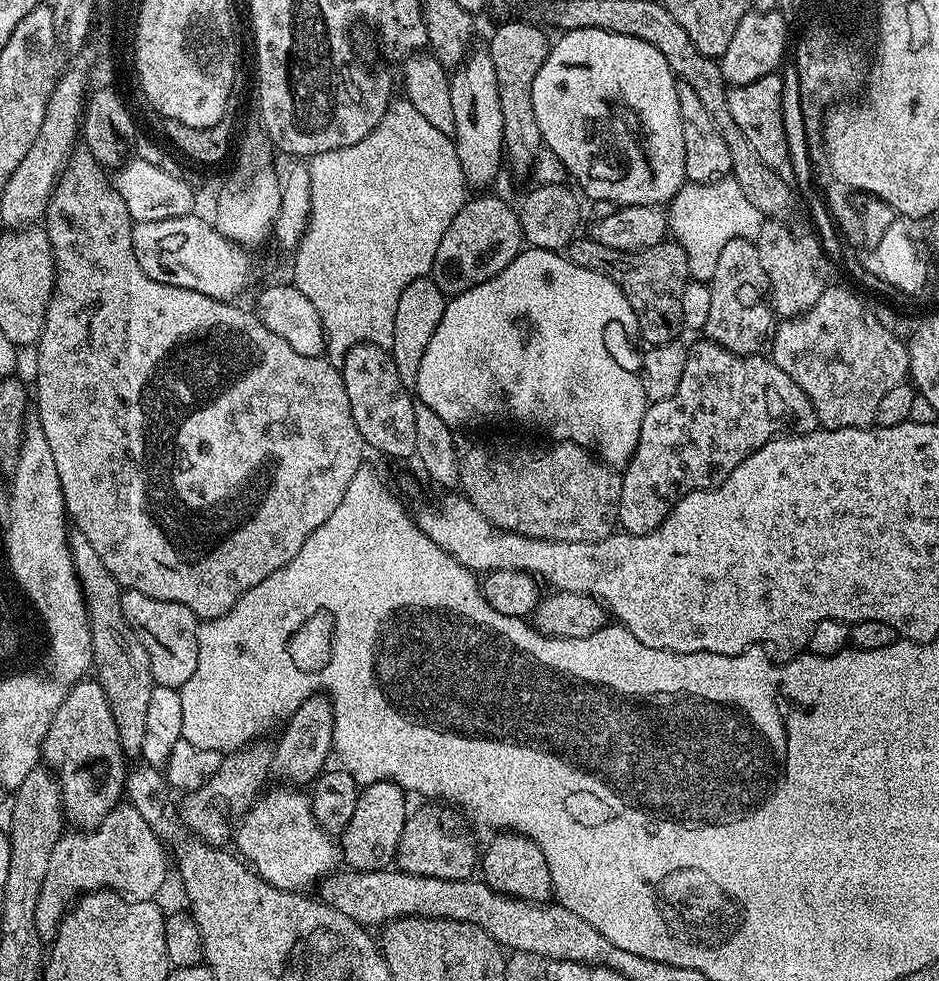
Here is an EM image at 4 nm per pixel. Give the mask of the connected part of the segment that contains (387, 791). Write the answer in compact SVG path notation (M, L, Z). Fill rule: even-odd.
M379 780L365 784L360 789L358 806L350 817L350 826L340 833L338 847L343 863L354 872L379 872L395 861L398 838L402 838L402 826L410 815L409 797L393 780Z

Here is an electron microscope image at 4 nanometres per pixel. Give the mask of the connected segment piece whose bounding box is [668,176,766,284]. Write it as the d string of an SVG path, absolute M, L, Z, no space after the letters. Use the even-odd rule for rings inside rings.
M731 176L710 183L693 184L690 182L685 184L669 203L668 213L671 237L686 251L689 277L693 281L707 284L711 283L714 271L718 266L719 255L726 243L733 241L734 238L754 240L766 219L756 206L747 201L746 194L743 193L741 186Z

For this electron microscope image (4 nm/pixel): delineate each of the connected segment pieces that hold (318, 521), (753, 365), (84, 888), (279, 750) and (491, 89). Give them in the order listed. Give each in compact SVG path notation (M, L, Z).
M77 147L69 156L64 171L60 173L58 182L52 191L52 197L48 199L48 209L44 211L42 217L42 227L44 233L50 238L50 246L54 254L56 281L52 287L52 297L44 315L40 339L34 345L34 351L36 351L34 412L36 408L37 416L35 416L35 419L40 425L42 434L46 434L46 443L50 446L50 454L54 454L54 466L58 466L58 482L62 482L64 511L68 513L69 521L74 525L75 531L86 534L90 546L94 546L94 551L98 553L98 558L102 558L102 566L106 566L106 570L110 570L110 574L120 584L121 589L138 590L138 594L146 594L150 598L190 606L190 610L195 614L197 621L200 622L217 620L218 617L226 615L231 610L238 602L238 598L242 598L242 594L246 594L246 590L258 586L258 582L262 582L262 578L270 578L270 574L274 574L274 570L286 566L286 562L290 562L290 558L294 558L294 554L298 554L298 550L302 550L302 542L306 542L306 538L310 538L310 534L314 534L314 530L318 530L318 526L322 526L322 522L326 522L326 518L330 518L330 514L334 514L338 502L342 502L342 494L346 494L346 486L350 486L354 474L365 463L366 445L362 434L358 434L358 426L354 426L354 414L350 414L350 398L346 398L346 386L340 377L339 367L331 359L324 356L298 354L298 350L294 350L282 338L278 338L278 334L266 330L266 326L262 326L262 322L256 316L255 311L248 309L247 312L246 309L239 308L239 303L215 300L206 294L198 294L198 290L190 290L182 286L166 286L162 282L154 282L154 278L150 278L144 273L142 266L138 266L138 262L134 258L132 216L126 210L126 202L122 202L122 198L110 183L109 177L107 180L104 175L106 174L101 164L89 154L87 148Z
M700 338L686 354L686 367L682 369L682 382L670 398L653 400L642 418L642 430L638 434L638 446L630 462L622 472L622 498L620 499L619 527L631 536L644 536L654 531L668 511L687 492L700 488L716 488L754 450L766 446L785 430L792 434L817 431L816 411L806 394L790 378L782 374L770 358L763 355L739 356L712 340Z
M127 802L117 804L96 828L70 832L61 835L54 846L42 890L38 890L34 926L44 942L51 942L56 937L61 918L73 901L84 893L107 890L127 900L155 901L168 880L168 868L170 872L170 856L163 842L150 826L146 826L146 818Z
M317 694L306 698L302 706L294 710L294 714L289 716L283 725L284 733L280 740L275 741L276 749L272 759L272 767L281 776L281 781L292 786L304 786L315 781L321 772L325 771L324 764L333 755L332 735L334 734L334 710L332 701L327 695Z
M469 51L464 63L457 64L450 76L450 102L454 109L454 139L458 150L458 162L462 162L462 174L469 185L484 190L500 172L500 163L506 160L504 150L504 115L502 102L498 102L498 74L494 74L494 62L487 51Z

